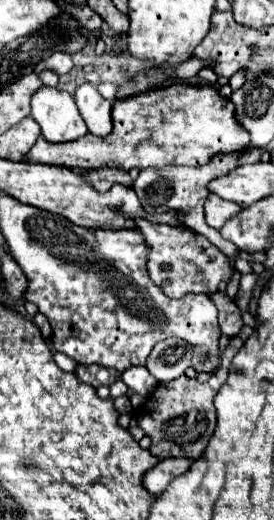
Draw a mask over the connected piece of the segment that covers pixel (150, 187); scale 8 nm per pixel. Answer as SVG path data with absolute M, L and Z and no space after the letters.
M247 149L241 151L233 151L233 153L219 153L215 157L211 157L209 163L205 163L203 167L169 167L169 169L161 169L161 171L153 171L153 169L143 169L139 173L139 177L133 183L133 189L137 191L137 197L143 205L143 209L147 209L147 213L153 213L153 209L177 209L183 213L183 223L193 229L195 233L207 237L213 245L217 245L227 257L235 257L237 255L237 247L231 245L229 241L225 241L217 229L207 227L205 223L205 215L203 215L203 203L209 197L209 181L227 175L229 171L233 171L235 167L239 167L239 159L241 155L245 155Z

